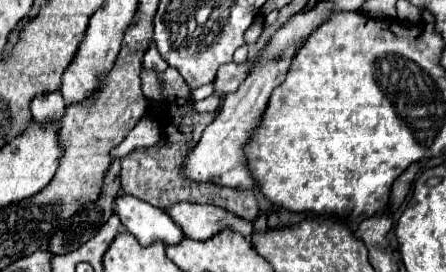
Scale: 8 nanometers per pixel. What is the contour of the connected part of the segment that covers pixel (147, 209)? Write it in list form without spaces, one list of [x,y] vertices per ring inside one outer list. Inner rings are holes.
[[[119,195],[115,199],[115,211],[123,227],[135,235],[141,245],[163,241],[165,245],[177,245],[185,235],[181,227],[163,211],[133,195]]]

